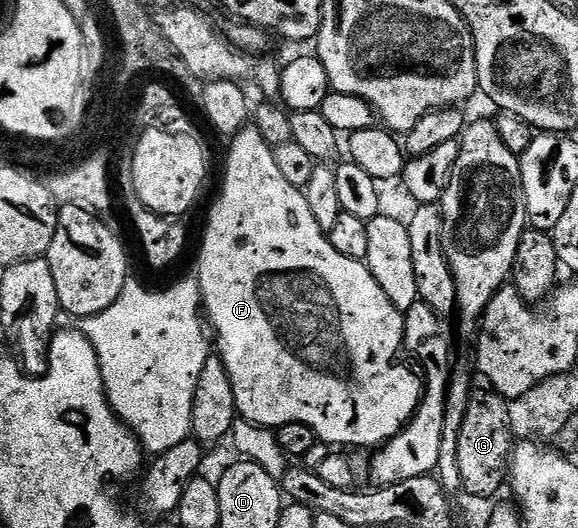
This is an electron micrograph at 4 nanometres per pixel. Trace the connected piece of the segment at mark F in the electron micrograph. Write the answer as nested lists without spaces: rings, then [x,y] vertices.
[[[255,127],[242,129],[228,142],[228,145],[229,158],[225,161],[225,182],[221,185],[221,194],[218,195],[217,202],[209,213],[209,222],[205,225],[205,238],[201,241],[201,258],[197,261],[195,277],[201,287],[204,316],[211,329],[211,324],[213,324],[213,329],[217,332],[215,349],[227,367],[227,375],[235,391],[238,414],[246,421],[264,427],[305,424],[314,430],[322,442],[332,447],[338,447],[338,445],[384,446],[385,442],[396,437],[409,424],[423,396],[422,378],[418,374],[416,377],[405,365],[393,365],[397,352],[400,354],[405,344],[405,314],[398,311],[395,303],[391,303],[391,299],[387,299],[383,287],[375,283],[375,275],[371,275],[364,261],[347,259],[347,255],[339,255],[339,251],[331,247],[327,234],[321,230],[319,223],[315,223],[315,215],[311,215],[311,207],[307,207],[304,192],[291,187],[291,183],[283,179],[275,163],[273,146],[267,144],[263,135],[259,135]]]

